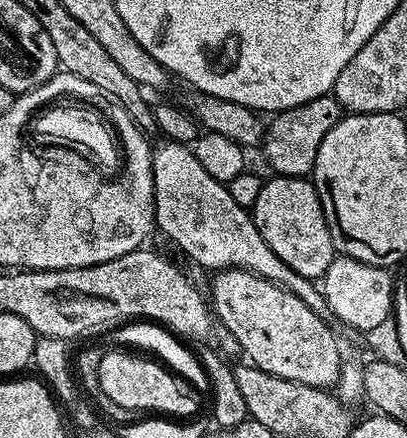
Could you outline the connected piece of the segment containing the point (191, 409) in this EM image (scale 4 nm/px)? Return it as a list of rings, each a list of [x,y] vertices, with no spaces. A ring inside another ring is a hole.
[[[126,348],[107,349],[99,366],[99,388],[112,404],[154,416],[173,416],[186,420],[197,415],[198,402],[190,386],[183,384],[170,370],[150,356],[131,352]],[[194,398],[196,399],[194,399]]]

